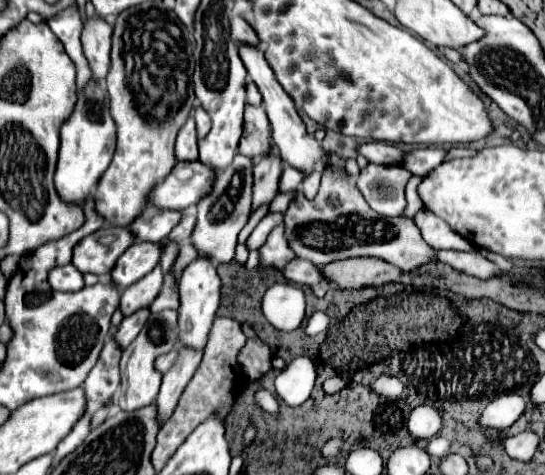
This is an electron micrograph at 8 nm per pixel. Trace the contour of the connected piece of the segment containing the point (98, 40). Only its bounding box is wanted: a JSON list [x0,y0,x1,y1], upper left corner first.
[81,17,113,83]

